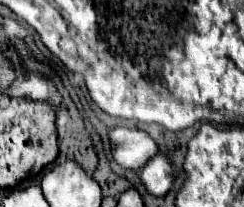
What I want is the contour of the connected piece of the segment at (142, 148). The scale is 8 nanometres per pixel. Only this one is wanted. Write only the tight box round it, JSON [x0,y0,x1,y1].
[110,127,158,169]

